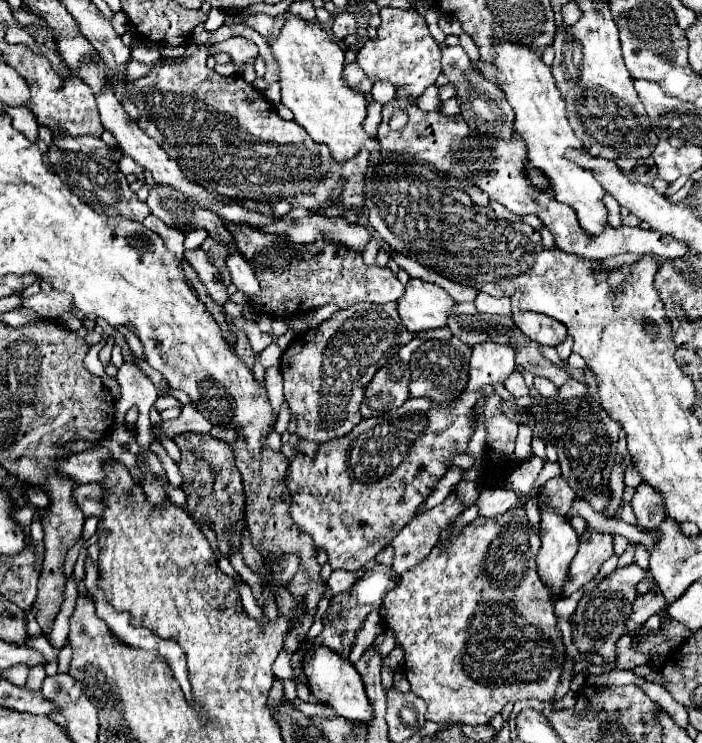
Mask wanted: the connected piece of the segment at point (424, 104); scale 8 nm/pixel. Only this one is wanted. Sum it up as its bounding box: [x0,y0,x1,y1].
[417,84,441,110]

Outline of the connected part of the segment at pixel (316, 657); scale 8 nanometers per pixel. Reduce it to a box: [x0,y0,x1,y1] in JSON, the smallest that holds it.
[303,646,373,722]

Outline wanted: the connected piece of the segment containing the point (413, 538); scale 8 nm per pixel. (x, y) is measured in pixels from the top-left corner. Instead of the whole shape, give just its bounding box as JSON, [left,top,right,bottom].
[391,494,465,574]

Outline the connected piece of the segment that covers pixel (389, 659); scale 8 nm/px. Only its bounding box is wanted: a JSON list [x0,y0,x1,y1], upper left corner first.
[382,646,404,672]

